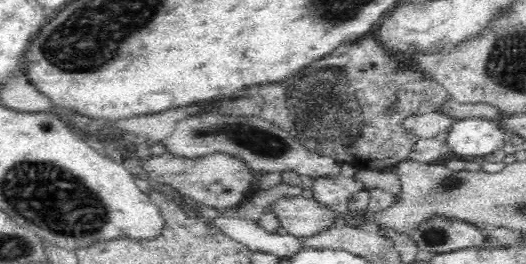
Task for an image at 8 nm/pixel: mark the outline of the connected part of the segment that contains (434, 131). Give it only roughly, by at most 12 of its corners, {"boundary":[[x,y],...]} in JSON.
{"boundary":[[440,110],[405,119],[418,137],[445,142],[458,121]]}

